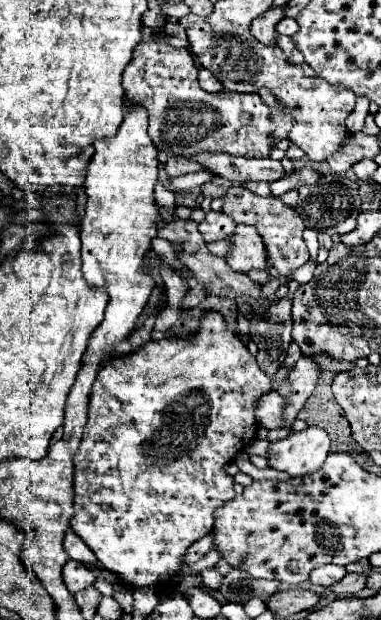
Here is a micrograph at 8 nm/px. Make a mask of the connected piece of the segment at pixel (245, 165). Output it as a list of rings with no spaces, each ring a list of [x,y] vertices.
[[[212,151],[196,153],[194,159],[206,169],[210,167],[210,171],[214,171],[216,175],[240,185],[248,181],[272,183],[286,175],[280,161],[274,161],[274,159],[246,159],[246,157],[234,157],[228,153],[212,153]]]

